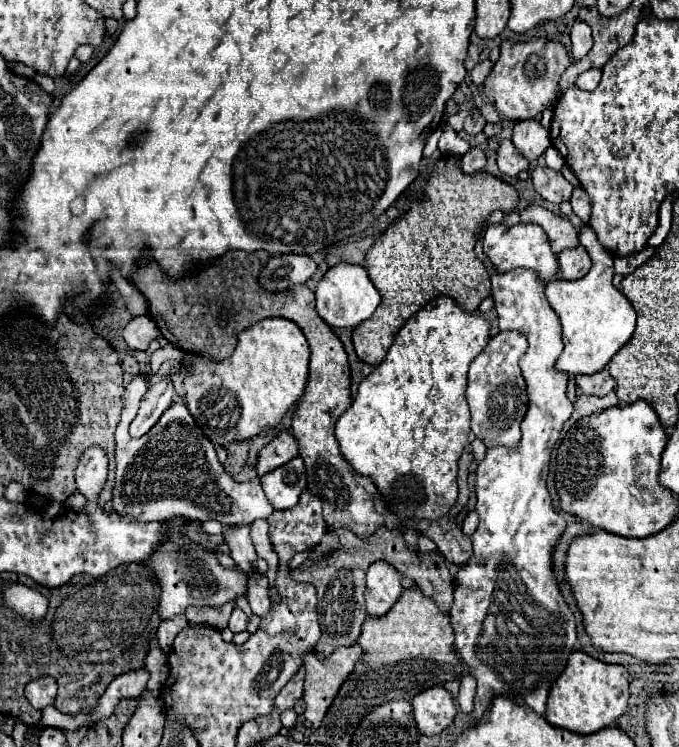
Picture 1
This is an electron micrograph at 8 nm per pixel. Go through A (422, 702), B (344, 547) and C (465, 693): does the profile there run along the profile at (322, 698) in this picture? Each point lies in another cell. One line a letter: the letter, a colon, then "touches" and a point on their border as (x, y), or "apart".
A: apart
B: touches (331, 653)
C: apart

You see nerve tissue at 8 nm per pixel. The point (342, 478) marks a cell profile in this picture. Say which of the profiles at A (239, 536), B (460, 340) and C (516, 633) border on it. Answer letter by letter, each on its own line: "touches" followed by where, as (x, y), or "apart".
A: apart
B: touches (371, 477)
C: touches (472, 554)

